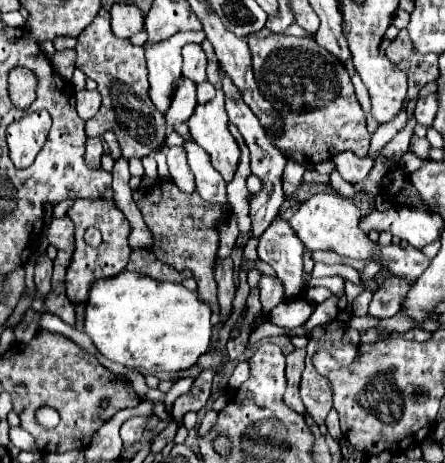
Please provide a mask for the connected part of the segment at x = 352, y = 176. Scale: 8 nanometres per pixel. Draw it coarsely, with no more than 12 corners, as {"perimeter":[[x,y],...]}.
{"perimeter":[[351,150],[335,154],[343,180],[365,180],[373,160],[359,160]]}

